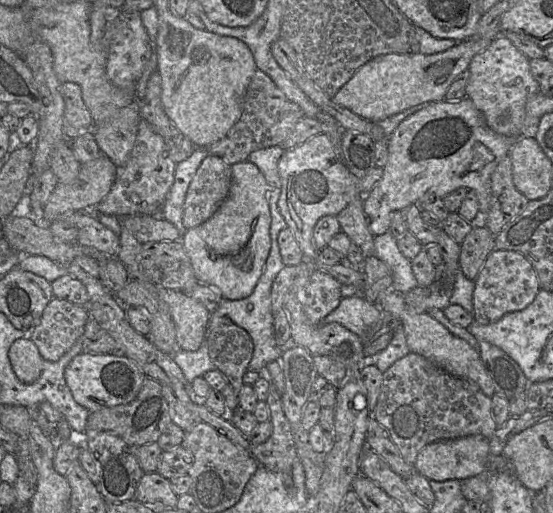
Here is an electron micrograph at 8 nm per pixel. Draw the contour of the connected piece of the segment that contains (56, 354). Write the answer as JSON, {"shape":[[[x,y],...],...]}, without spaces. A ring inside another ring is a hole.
{"shape":[[[53,297],[38,326],[28,336],[44,360],[57,361],[83,335],[89,318],[88,305],[81,306]]]}

